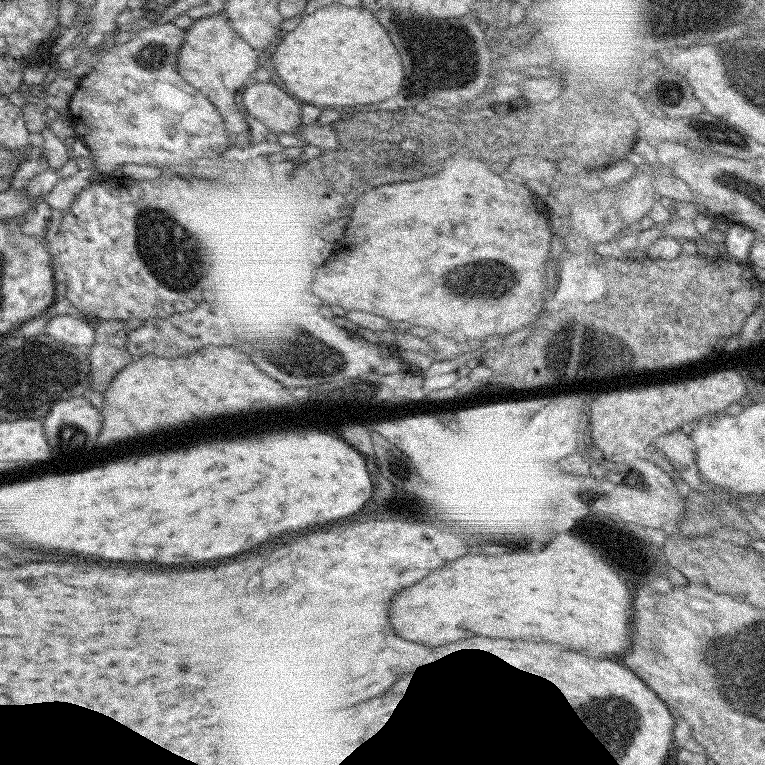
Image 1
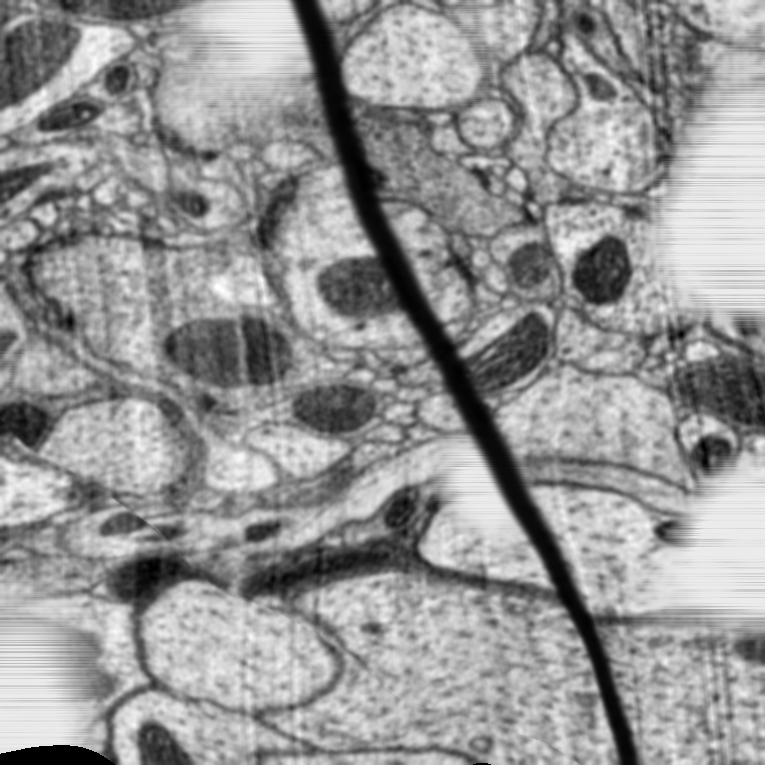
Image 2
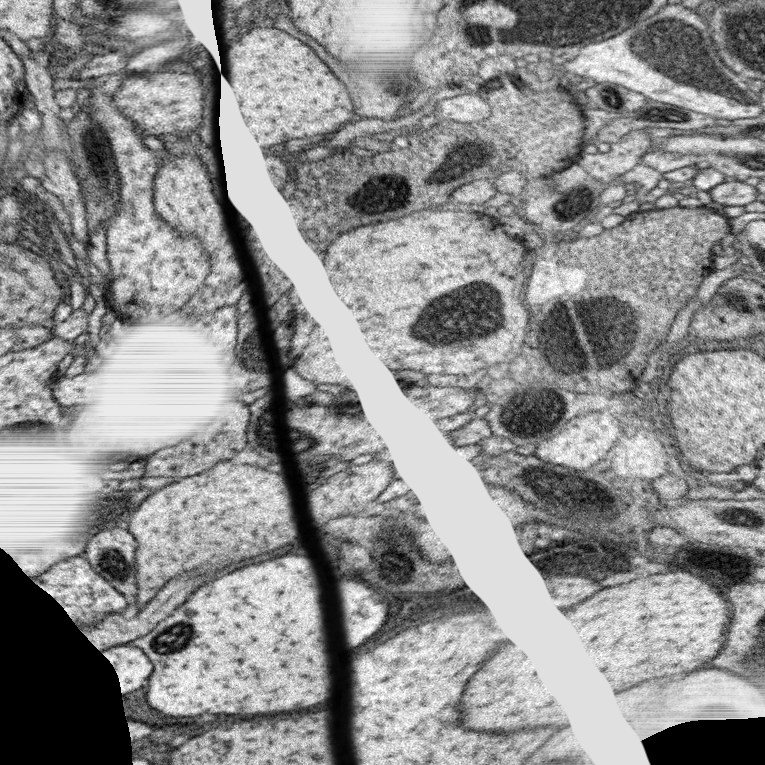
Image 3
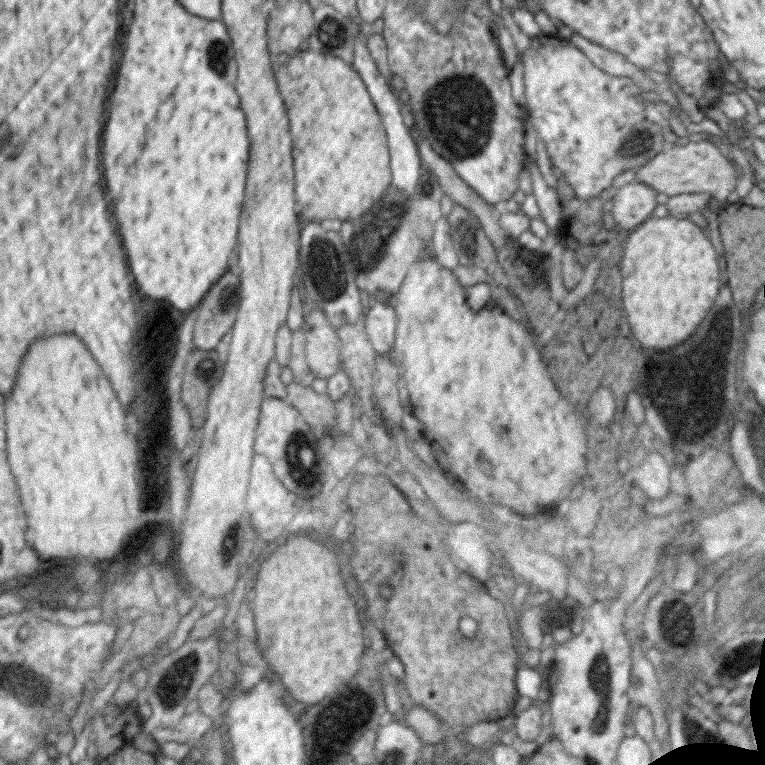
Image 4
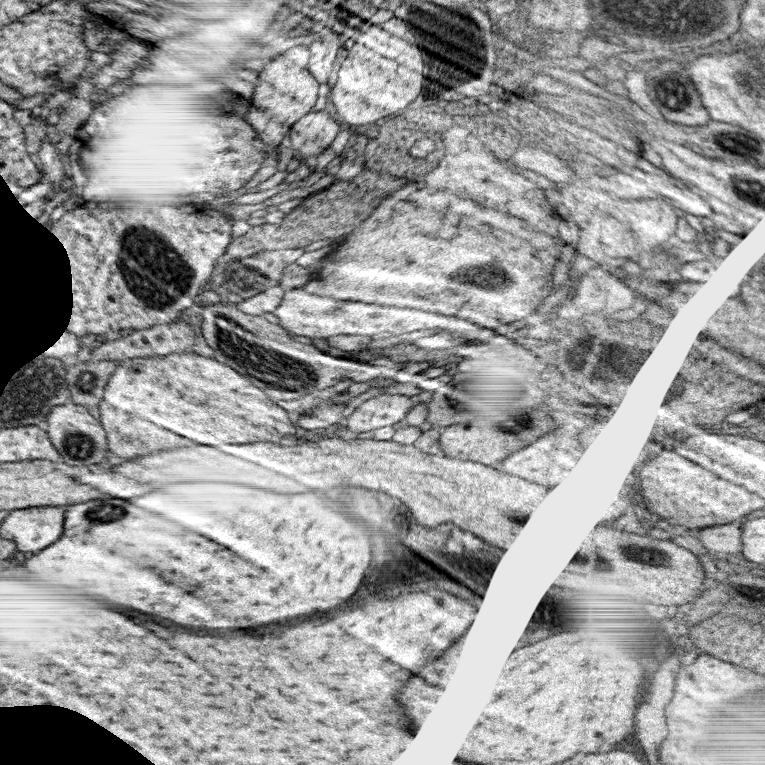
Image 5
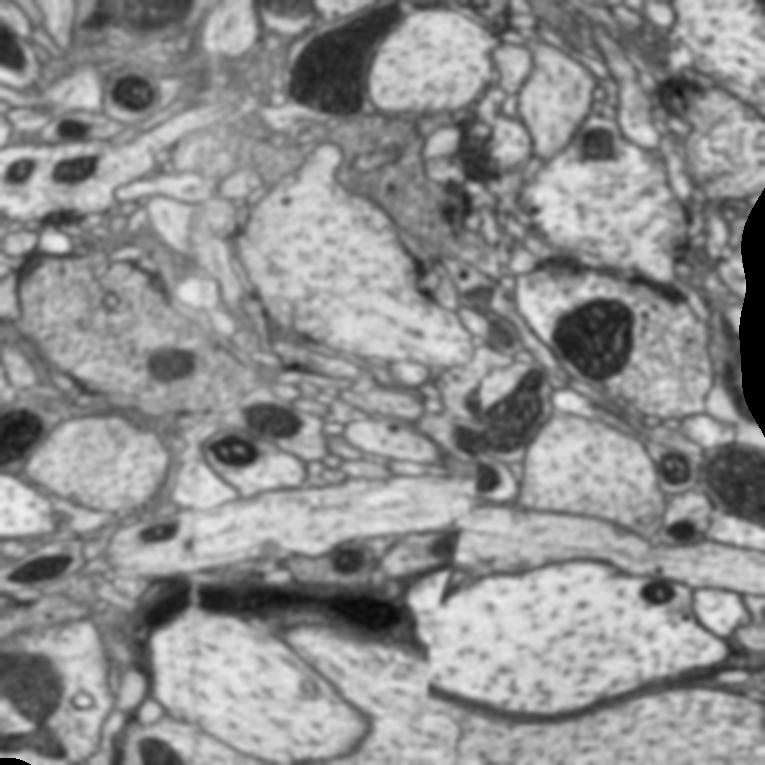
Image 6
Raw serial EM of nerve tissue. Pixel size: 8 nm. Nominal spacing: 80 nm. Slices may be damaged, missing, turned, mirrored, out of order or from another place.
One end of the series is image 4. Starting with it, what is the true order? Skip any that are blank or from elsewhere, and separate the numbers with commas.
4, 6, 5, 1, 2, 3

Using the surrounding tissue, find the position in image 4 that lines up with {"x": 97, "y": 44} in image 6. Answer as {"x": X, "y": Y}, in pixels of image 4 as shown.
{"x": 717, "y": 660}

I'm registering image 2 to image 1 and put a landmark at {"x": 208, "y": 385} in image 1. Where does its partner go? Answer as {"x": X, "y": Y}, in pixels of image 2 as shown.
{"x": 576, "y": 396}

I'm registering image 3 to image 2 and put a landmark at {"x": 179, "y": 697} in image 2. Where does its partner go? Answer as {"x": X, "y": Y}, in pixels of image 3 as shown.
{"x": 680, "y": 676}

